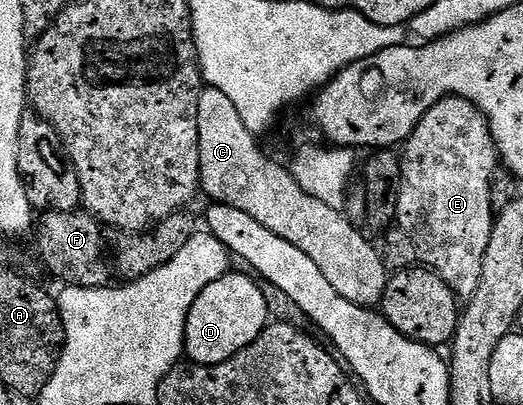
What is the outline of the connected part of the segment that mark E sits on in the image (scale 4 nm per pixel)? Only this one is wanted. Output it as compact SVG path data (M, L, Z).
M445 96L440 102L433 104L420 117L416 130L412 130L412 134L407 138L404 147L401 149L400 159L402 161L402 185L400 186L397 227L402 228L404 234L408 234L408 238L412 238L412 242L416 242L419 261L429 268L430 271L436 273L454 291L455 296L463 301L468 301L472 298L472 294L476 294L476 286L480 286L480 270L484 266L484 254L488 250L488 242L492 238L496 215L490 201L490 183L492 182L492 174L500 166L500 157L498 155L498 148L494 145L494 139L490 133L488 122L484 118L482 111L476 106L472 106L472 102L468 102L459 96Z

